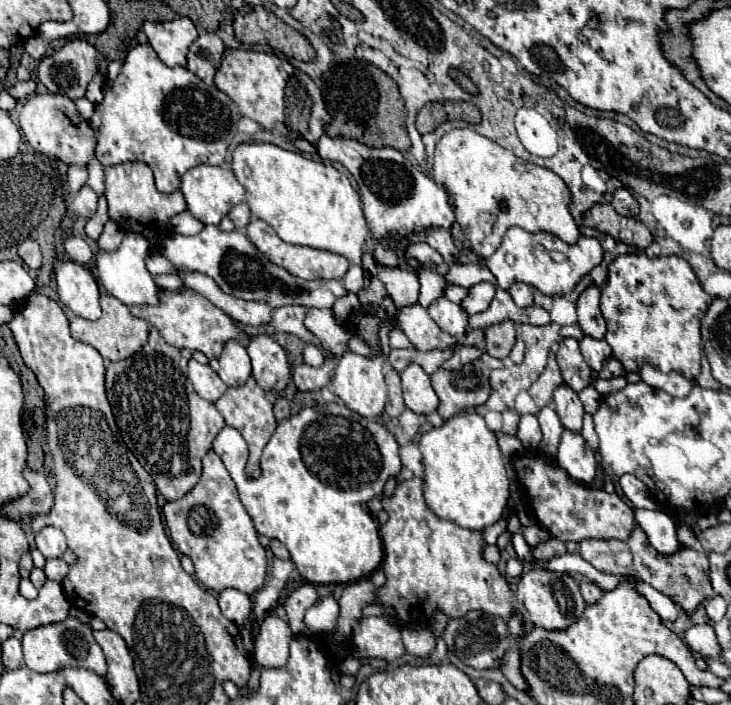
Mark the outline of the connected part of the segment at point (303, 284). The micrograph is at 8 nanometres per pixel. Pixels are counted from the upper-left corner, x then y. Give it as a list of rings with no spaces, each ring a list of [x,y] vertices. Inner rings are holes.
[[[207,225],[201,233],[185,237],[176,233],[161,235],[163,255],[185,273],[203,273],[211,277],[217,287],[243,301],[263,301],[271,309],[303,305],[303,307],[333,307],[333,303],[345,295],[341,283],[335,279],[301,279],[287,273],[283,267],[269,261],[263,253],[255,249],[249,237],[241,231],[225,233],[217,225]]]

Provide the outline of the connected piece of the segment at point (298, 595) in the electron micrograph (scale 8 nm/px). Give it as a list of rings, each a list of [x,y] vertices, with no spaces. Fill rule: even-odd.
[[[311,583],[307,585],[301,585],[299,589],[295,589],[289,599],[285,601],[285,611],[287,611],[287,621],[289,621],[289,627],[293,631],[295,637],[309,637],[307,633],[307,627],[303,623],[303,615],[305,611],[317,601],[317,593],[315,593],[315,587]]]

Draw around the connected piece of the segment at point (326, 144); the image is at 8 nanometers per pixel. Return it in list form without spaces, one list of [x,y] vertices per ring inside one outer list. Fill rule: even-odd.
[[[323,135],[315,143],[315,147],[317,147],[317,153],[321,159],[343,163],[349,169],[349,173],[353,175],[353,179],[357,181],[365,219],[367,219],[375,239],[385,243],[385,235],[389,231],[395,231],[401,245],[407,245],[405,235],[409,231],[421,231],[425,227],[449,229],[453,225],[455,215],[453,215],[453,207],[449,205],[449,195],[433,179],[429,179],[417,167],[417,163],[411,161],[407,155],[403,155],[391,147],[373,149],[373,147],[361,145],[357,141],[331,139],[327,135]]]

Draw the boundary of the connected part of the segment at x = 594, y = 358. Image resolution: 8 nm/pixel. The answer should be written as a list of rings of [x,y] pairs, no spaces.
[[[583,337],[579,341],[581,345],[581,353],[585,363],[593,369],[593,371],[601,371],[607,361],[611,359],[611,349],[609,343],[605,339],[593,339],[593,337]]]

